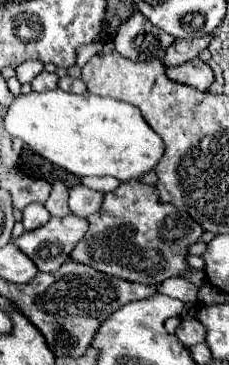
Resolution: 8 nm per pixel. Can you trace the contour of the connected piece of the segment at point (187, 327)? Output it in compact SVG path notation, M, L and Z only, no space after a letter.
M183 319L181 325L175 331L175 337L185 347L193 347L193 345L205 341L205 329L203 329L203 325L197 319Z

